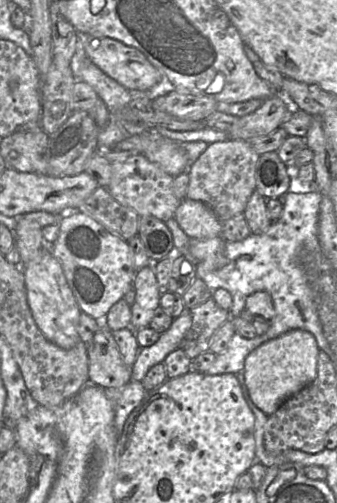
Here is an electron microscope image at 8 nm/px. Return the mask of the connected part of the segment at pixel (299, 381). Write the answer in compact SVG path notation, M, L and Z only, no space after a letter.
M302 329L290 330L254 349L245 359L243 374L255 406L270 416L287 399L310 385L317 377L319 352L315 337Z

